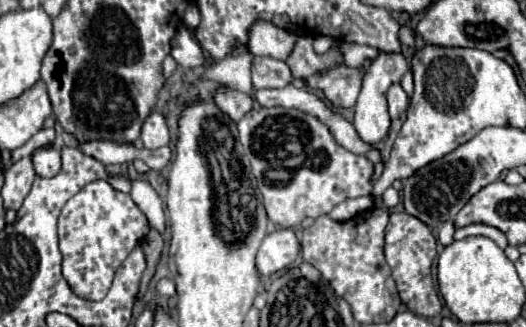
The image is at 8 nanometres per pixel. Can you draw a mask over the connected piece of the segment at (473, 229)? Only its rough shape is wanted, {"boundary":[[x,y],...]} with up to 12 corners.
{"boundary":[[471,223],[455,231],[455,239],[483,235],[505,249],[507,237],[491,225]]}

